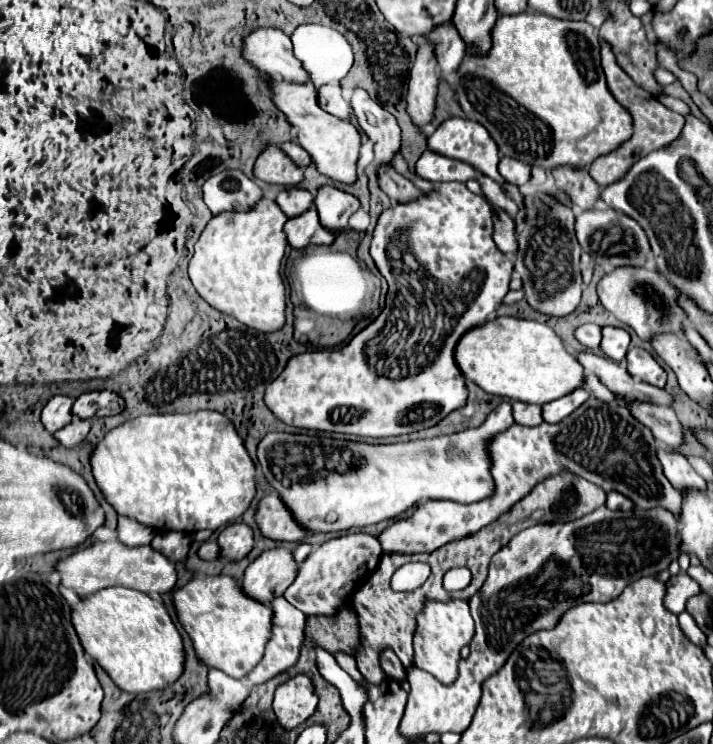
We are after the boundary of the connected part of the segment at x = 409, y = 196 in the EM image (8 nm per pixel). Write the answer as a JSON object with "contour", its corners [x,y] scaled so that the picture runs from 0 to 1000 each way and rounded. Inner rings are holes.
{"contour":[[[541,226],[530,237],[533,237],[533,253],[544,261],[544,266],[550,269],[550,274],[578,272],[578,269],[586,269],[589,263],[597,263],[595,255],[583,253],[569,237],[558,234],[550,226]]]}

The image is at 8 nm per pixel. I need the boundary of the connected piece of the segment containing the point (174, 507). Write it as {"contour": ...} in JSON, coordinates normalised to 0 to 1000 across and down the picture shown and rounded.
{"contour":[[[300,551],[213,556],[180,565],[146,586],[135,599],[135,608],[129,608],[126,624],[140,659],[165,691],[185,694],[222,715],[252,712],[269,718],[278,712],[306,712],[337,696],[359,667],[359,626],[342,591],[337,591],[328,570],[311,554]]]}

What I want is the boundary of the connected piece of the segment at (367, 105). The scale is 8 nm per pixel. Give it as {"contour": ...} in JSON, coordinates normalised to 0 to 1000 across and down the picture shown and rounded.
{"contour":[[[505,118],[496,124],[491,140],[496,153],[502,156],[505,172],[525,194],[527,223],[550,223],[553,210],[561,204],[561,169],[555,167],[555,159]]]}

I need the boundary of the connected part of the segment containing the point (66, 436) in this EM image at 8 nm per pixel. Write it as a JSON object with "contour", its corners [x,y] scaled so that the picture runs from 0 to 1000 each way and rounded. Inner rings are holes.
{"contour":[[[104,562],[95,573],[90,573],[87,578],[81,578],[81,581],[76,583],[76,589],[79,589],[90,602],[107,602],[109,597],[118,594],[123,578],[126,578],[126,565]]]}

